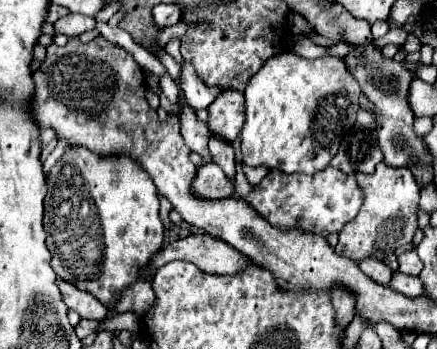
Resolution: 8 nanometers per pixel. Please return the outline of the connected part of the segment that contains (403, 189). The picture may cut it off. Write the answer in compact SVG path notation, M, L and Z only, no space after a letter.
M380 162L374 174L356 174L358 184L364 190L364 204L358 216L340 230L340 240L336 244L336 254L346 256L354 262L374 256L382 260L392 254L396 248L412 242L414 232L418 230L418 198L420 186L414 180L414 174L408 168L390 168Z

